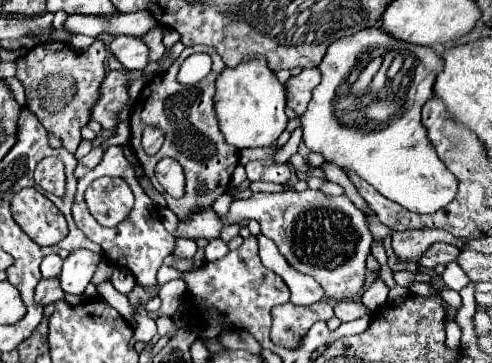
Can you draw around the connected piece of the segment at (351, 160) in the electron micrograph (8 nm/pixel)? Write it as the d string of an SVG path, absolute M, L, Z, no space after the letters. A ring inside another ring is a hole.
M375 26L359 30L353 36L333 42L327 48L323 62L319 64L323 80L313 90L309 108L301 116L305 146L313 152L319 152L325 160L335 162L345 172L347 170L357 172L377 192L381 192L385 198L397 202L399 206L407 208L409 212L433 214L433 212L445 208L457 194L457 178L447 170L445 164L441 164L441 160L433 152L435 148L431 146L431 142L427 138L427 130L421 124L421 106L429 98L433 98L433 82L435 82L437 74L441 72L441 68L443 68L443 60L435 54L433 48L399 42ZM401 44L405 50L411 50L417 56L417 60L429 70L429 74L417 86L415 82L411 82L412 84L409 85L403 104L405 114L401 118L389 122L383 130L365 130L365 128L341 124L339 118L335 116L335 112L333 112L335 108L331 104L331 100L335 96L335 88L347 80L349 72L357 66L357 60L363 54L367 54L367 48L379 48L379 46L399 48Z

